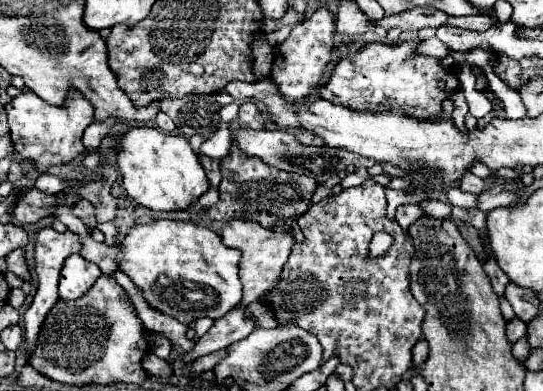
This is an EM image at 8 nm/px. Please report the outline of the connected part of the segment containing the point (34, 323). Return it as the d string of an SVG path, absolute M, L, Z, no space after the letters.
M42 229L38 233L38 239L36 239L36 273L38 273L38 291L34 295L34 301L32 305L28 307L28 311L24 313L24 343L26 343L26 359L30 359L34 355L34 349L36 349L36 337L40 333L40 327L48 315L48 311L56 305L58 301L58 277L60 277L60 269L64 265L64 259L78 253L80 251L80 241L78 241L78 235L74 235L72 231L66 231L66 233L58 233L58 231L50 231L50 229Z

